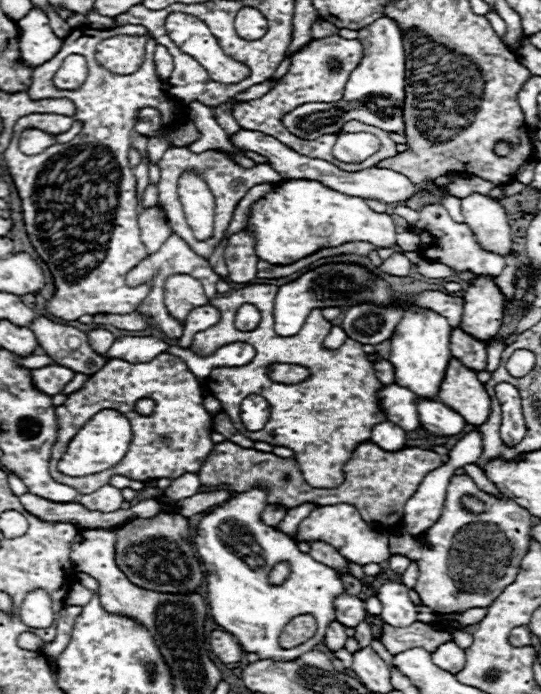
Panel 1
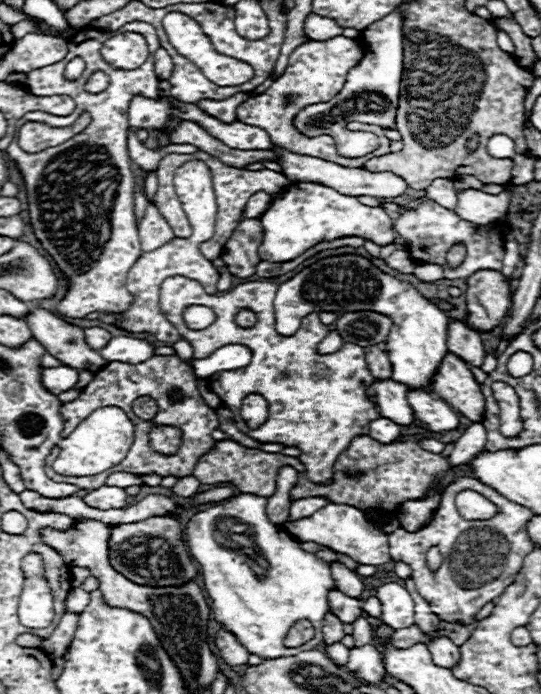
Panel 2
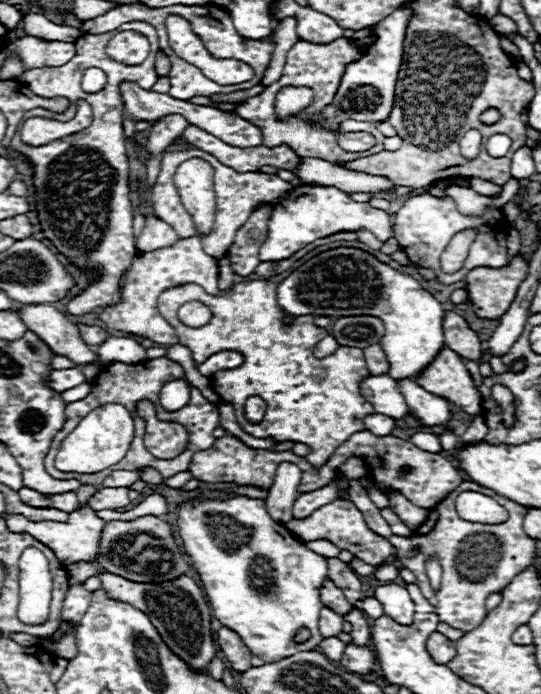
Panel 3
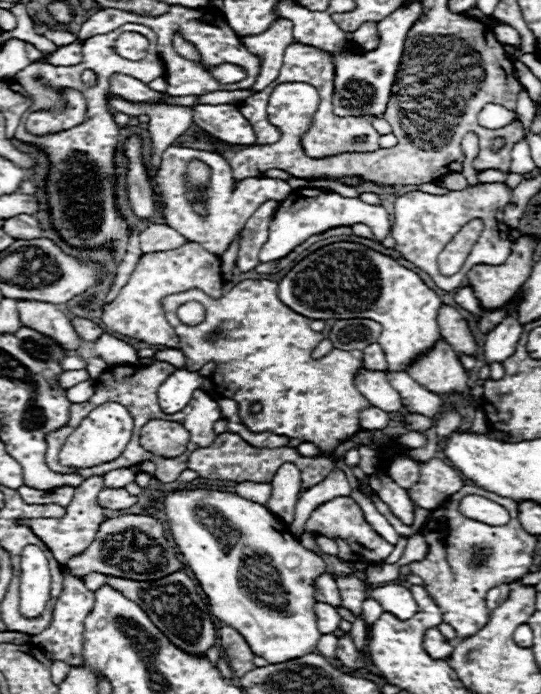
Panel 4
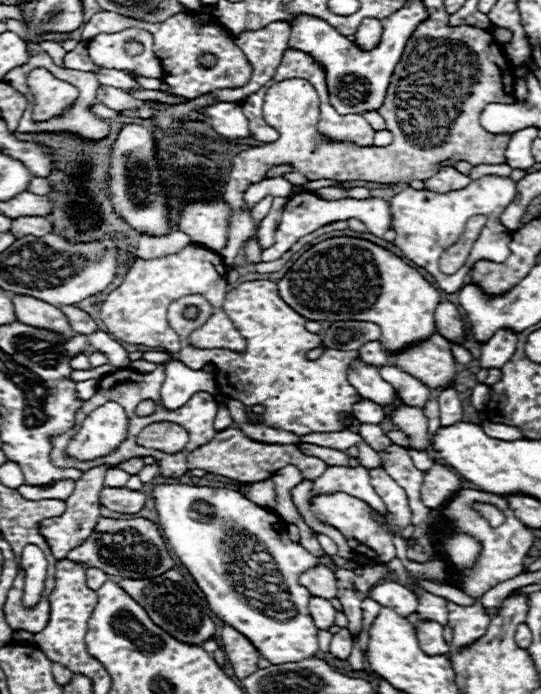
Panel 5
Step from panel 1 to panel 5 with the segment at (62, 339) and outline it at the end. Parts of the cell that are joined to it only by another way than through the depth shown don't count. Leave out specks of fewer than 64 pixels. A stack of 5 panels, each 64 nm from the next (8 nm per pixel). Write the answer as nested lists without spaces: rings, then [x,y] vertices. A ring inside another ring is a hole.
[[[12,296],[12,302],[18,322],[30,324],[34,328],[46,328],[64,336],[74,336],[74,330],[70,328],[66,316],[56,306],[30,296]]]

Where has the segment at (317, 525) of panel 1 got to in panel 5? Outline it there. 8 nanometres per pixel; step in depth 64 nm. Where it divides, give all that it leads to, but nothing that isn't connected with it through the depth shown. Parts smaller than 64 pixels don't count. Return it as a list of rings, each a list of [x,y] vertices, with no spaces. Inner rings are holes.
[[[336,492],[336,494],[330,494],[330,496],[318,496],[318,498],[314,498],[312,502],[314,502],[314,504],[312,504],[310,508],[312,508],[314,516],[316,516],[320,522],[324,522],[324,524],[328,524],[328,526],[340,530],[340,534],[348,540],[348,544],[352,546],[352,550],[364,554],[364,556],[370,558],[372,562],[382,562],[382,564],[390,562],[390,560],[396,556],[396,548],[394,544],[392,544],[390,534],[388,534],[376,520],[370,518],[370,514],[368,514],[368,504],[362,502],[360,498],[348,496],[348,494],[344,494],[344,492]]]

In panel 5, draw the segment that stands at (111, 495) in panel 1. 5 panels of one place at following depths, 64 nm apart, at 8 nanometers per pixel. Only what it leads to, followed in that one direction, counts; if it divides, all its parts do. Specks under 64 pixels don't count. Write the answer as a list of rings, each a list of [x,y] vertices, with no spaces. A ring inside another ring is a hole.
[[[104,488],[100,492],[100,504],[114,512],[134,514],[142,510],[144,502],[146,502],[146,496],[142,492],[134,492],[128,488]]]

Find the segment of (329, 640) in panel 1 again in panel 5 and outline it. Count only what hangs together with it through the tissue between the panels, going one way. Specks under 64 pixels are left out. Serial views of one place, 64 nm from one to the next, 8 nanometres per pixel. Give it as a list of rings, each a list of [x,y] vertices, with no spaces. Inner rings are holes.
[[[312,596],[310,598],[310,614],[314,618],[314,624],[320,628],[320,630],[328,630],[330,626],[334,626],[334,618],[336,618],[336,610],[334,606],[324,600],[324,598],[318,598],[318,596]]]

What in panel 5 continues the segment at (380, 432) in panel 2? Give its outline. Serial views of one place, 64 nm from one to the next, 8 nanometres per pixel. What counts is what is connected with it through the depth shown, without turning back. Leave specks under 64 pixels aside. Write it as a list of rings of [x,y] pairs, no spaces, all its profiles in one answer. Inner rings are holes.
[[[362,400],[362,402],[354,404],[354,416],[360,424],[382,424],[386,418],[384,408],[370,400]]]

